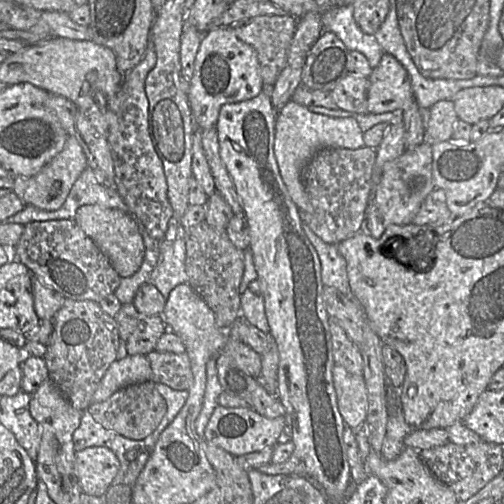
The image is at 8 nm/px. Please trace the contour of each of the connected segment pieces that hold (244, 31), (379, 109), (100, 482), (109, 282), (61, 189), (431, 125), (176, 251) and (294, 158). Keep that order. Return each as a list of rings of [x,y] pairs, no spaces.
[[[268,14],[240,19],[230,26],[239,39],[251,45],[256,51],[260,64],[260,75],[265,85],[274,85],[286,66],[289,46],[295,32],[296,19],[296,16],[290,14]]]
[[[383,53],[368,82],[369,114],[404,110],[416,102],[405,67],[391,54]]]
[[[89,447],[75,453],[75,473],[82,492],[87,495],[103,495],[119,468],[119,459],[107,447]]]
[[[73,220],[34,221],[24,227],[19,242],[15,246],[16,261],[24,264],[40,281],[53,288],[65,300],[91,300],[99,303],[114,294],[121,277],[114,270],[108,258]]]
[[[67,137],[63,149],[36,175],[14,179],[14,192],[25,204],[44,211],[55,211],[66,201],[75,181],[88,167],[82,147],[74,137]]]
[[[452,100],[435,103],[425,112],[425,142],[431,144],[450,140],[458,120]]]
[[[186,231],[175,241],[165,240],[160,244],[157,264],[150,277],[153,284],[167,299],[169,293],[178,285],[188,283],[185,269]]]
[[[291,100],[277,110],[274,154],[281,177],[299,210],[312,213],[312,205],[302,182],[302,171],[307,163],[323,148],[362,148],[363,134],[354,118],[330,117],[314,113],[308,107]]]

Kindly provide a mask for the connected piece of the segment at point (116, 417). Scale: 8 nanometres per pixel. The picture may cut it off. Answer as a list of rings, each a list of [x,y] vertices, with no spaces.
[[[146,381],[122,388],[103,402],[92,403],[87,411],[104,428],[131,440],[143,440],[159,426],[167,412],[167,404],[156,383]]]

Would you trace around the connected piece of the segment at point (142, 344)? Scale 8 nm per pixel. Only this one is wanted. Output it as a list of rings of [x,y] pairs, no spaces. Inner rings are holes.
[[[162,315],[142,317],[127,341],[128,355],[148,355],[156,351],[156,344],[168,328]]]

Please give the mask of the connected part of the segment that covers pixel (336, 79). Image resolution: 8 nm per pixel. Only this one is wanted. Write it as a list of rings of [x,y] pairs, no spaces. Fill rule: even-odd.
[[[324,30],[306,57],[301,73],[302,85],[330,92],[344,77],[360,75],[354,71],[350,52],[334,32]]]

